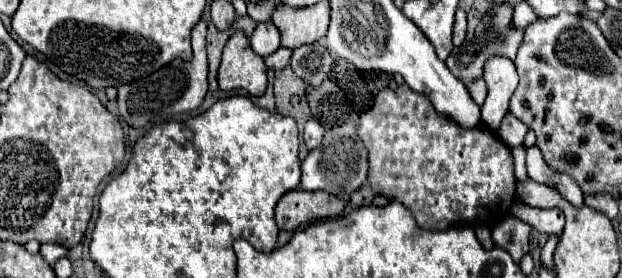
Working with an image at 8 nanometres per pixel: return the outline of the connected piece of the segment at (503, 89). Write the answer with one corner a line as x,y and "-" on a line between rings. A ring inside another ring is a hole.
491,56
485,62
483,78
487,82
489,94
481,108
481,120
497,130
509,110
509,100
517,88
519,76
515,64
507,56

